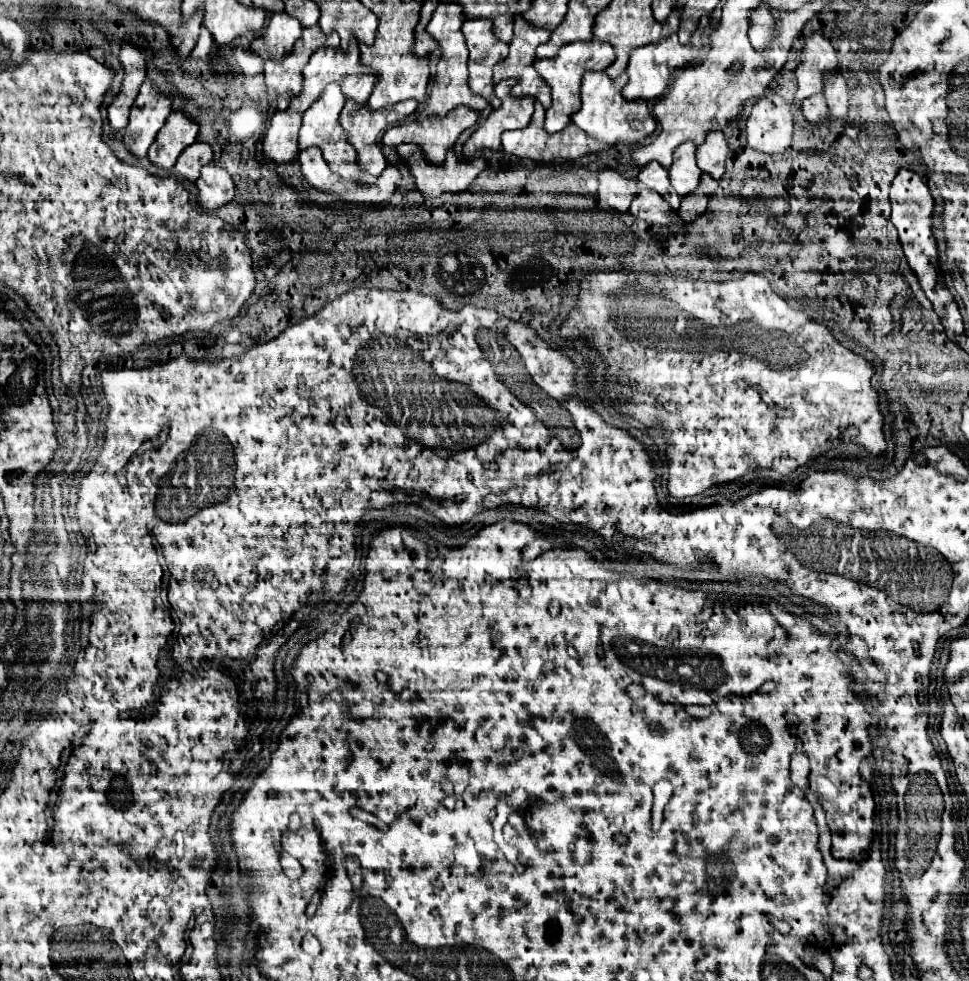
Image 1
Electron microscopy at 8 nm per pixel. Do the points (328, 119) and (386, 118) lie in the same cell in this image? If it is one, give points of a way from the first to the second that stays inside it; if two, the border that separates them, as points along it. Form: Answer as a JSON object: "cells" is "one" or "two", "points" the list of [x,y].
{"cells":"two","points":[[347,100],[340,113],[339,122],[342,129],[347,133],[347,142],[355,149],[355,166],[361,172],[366,172],[377,178]]}

